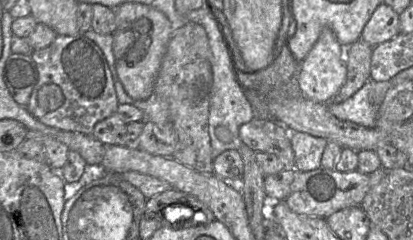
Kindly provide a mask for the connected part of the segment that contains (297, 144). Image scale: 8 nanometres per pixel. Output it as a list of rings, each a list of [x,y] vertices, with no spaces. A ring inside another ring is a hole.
[[[290,132],[294,152],[292,167],[299,172],[308,172],[321,167],[321,158],[328,141],[304,132]]]

